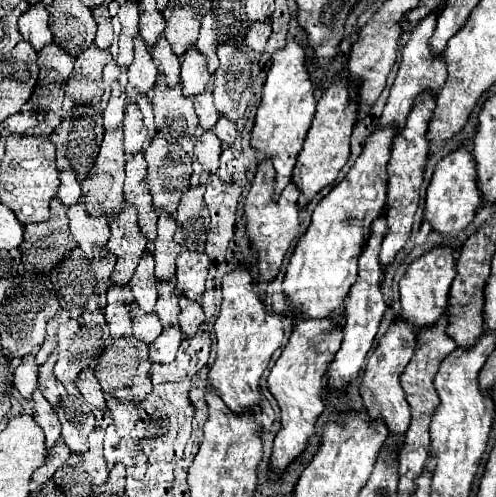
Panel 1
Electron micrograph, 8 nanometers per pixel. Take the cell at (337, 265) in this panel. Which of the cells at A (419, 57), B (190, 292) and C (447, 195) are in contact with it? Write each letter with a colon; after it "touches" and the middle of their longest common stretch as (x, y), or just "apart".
A: touches (389, 125)
B: apart
C: apart

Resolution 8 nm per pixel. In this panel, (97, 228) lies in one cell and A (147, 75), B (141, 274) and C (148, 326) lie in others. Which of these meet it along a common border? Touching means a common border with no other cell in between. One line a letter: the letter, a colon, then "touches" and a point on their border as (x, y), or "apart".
A: apart
B: apart
C: apart

